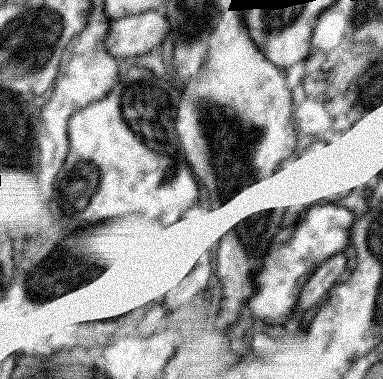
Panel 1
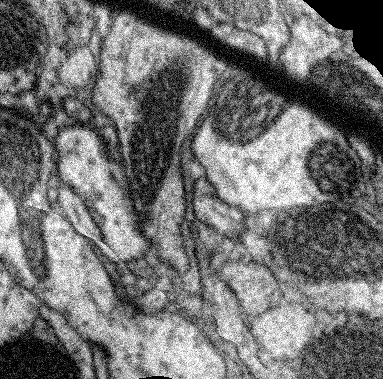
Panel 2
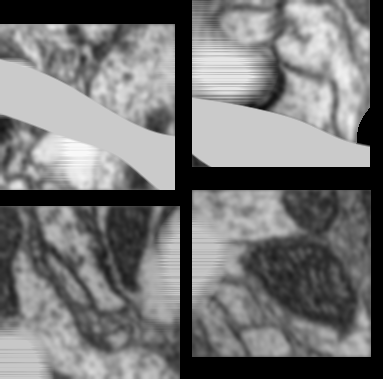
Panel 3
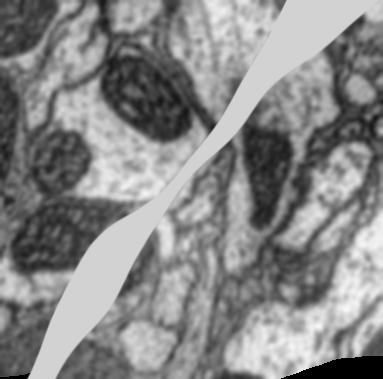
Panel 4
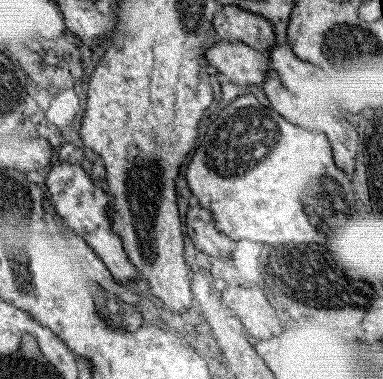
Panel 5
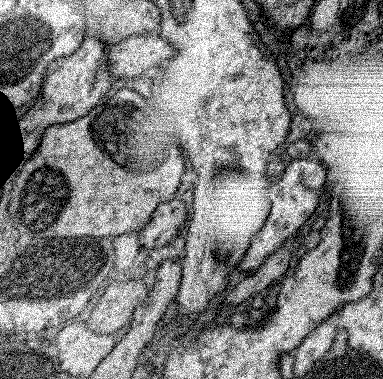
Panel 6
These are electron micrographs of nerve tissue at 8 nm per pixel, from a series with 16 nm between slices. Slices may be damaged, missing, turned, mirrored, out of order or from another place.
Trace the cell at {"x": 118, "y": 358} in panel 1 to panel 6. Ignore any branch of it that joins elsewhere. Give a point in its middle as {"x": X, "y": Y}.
{"x": 80, "y": 352}

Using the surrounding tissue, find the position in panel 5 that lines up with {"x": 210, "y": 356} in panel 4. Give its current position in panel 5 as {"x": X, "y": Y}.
{"x": 223, "y": 372}

